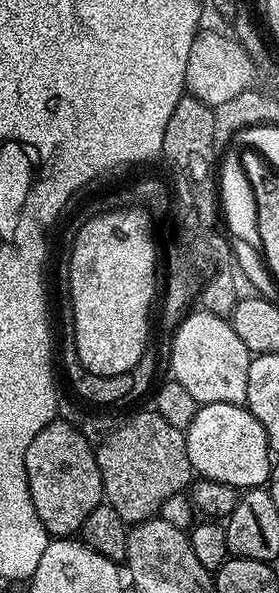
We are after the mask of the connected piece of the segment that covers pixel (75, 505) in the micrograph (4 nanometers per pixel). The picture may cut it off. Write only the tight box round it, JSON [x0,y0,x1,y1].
[26,419,104,538]

